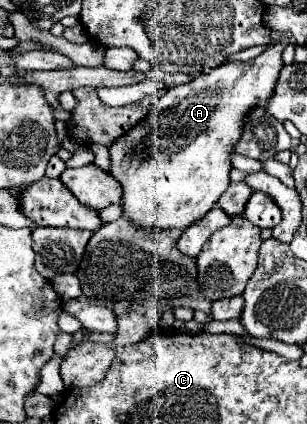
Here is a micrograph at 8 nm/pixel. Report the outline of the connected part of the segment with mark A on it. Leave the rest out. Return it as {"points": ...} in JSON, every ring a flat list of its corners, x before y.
{"points":[[283,38,279,44,271,44,263,54,249,62,225,62,209,72,199,74,187,84,169,88,149,110,149,114,129,130,129,134,121,136,111,148,111,174,123,188,123,214,141,228,181,228,185,230,193,222,201,220,217,202,217,198,229,186,229,172,233,168,231,154,241,140,243,120,249,114,249,108,265,106,273,88,277,84,277,76,283,68,283,48,291,40]]}

